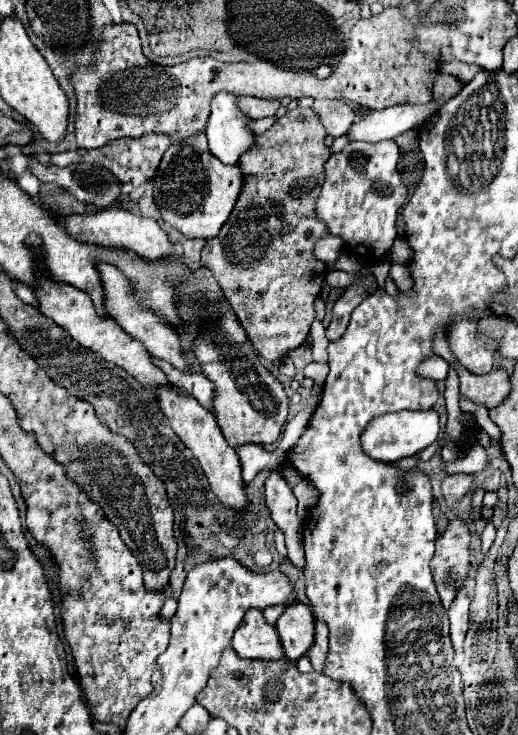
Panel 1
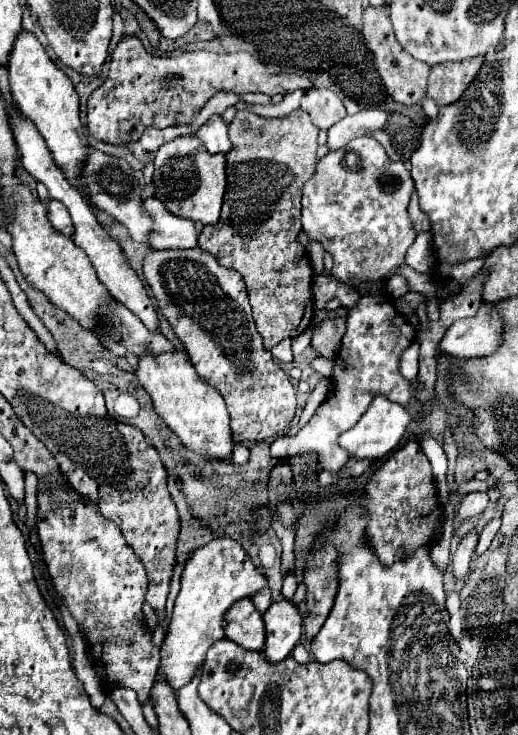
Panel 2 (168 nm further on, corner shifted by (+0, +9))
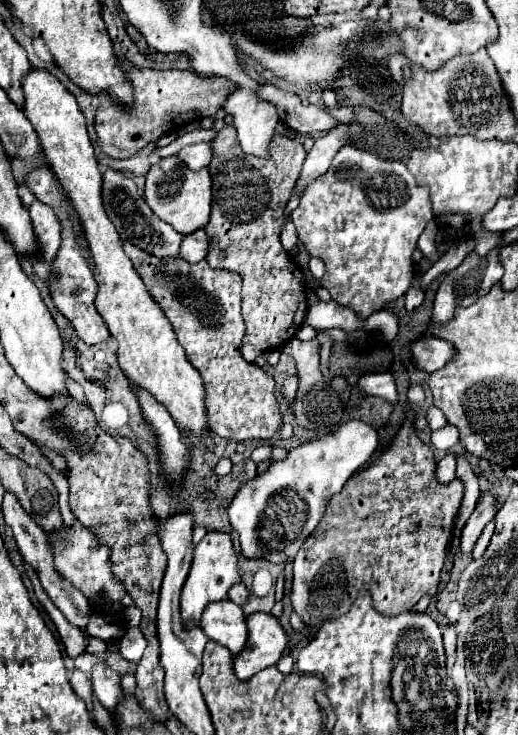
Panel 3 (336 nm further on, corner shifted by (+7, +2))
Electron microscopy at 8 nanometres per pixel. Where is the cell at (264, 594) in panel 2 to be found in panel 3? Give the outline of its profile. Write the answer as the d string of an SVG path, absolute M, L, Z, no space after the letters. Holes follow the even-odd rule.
M237 584L237 586L233 586L233 590L229 592L229 598L231 598L235 604L243 606L243 604L247 602L247 598L249 598L249 592L247 592L245 584Z

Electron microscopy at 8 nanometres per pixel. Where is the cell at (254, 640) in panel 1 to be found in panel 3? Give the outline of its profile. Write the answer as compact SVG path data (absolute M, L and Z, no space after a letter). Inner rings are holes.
M231 600L211 602L203 612L201 630L209 640L215 640L229 648L233 654L239 654L245 648L249 636L245 622L247 620L239 604Z

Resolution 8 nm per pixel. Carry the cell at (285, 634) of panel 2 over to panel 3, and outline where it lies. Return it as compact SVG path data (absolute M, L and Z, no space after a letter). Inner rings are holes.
M249 614L247 628L247 646L233 658L235 674L241 680L249 680L253 674L277 664L289 646L289 638L273 614Z

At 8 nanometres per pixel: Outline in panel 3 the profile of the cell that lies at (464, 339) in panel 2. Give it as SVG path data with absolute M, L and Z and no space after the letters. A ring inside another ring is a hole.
M423 336L415 340L411 348L411 356L415 364L427 372L441 370L447 362L451 362L457 356L455 352L457 350L451 342L445 342L445 338L437 338L437 336Z

